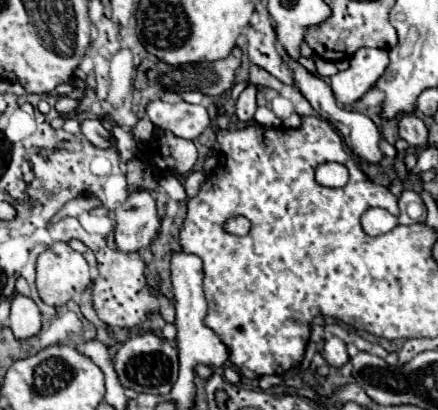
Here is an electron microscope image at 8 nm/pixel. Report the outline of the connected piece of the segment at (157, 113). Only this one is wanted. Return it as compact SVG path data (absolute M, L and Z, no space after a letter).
M150 101L146 105L146 115L156 127L168 129L182 139L196 139L210 125L208 111L202 105L186 101Z

